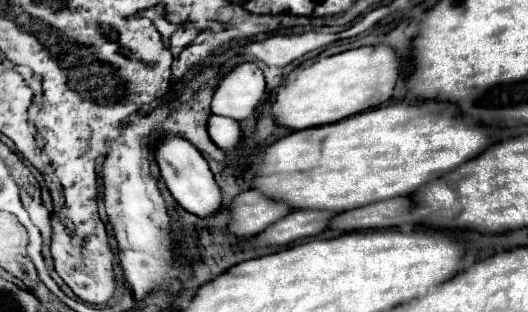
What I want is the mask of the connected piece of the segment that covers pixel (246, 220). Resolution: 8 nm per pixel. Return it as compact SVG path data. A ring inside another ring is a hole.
M243 191L239 193L231 205L231 221L229 221L229 233L239 237L257 235L271 223L285 217L291 209L285 203L271 201L259 191Z

